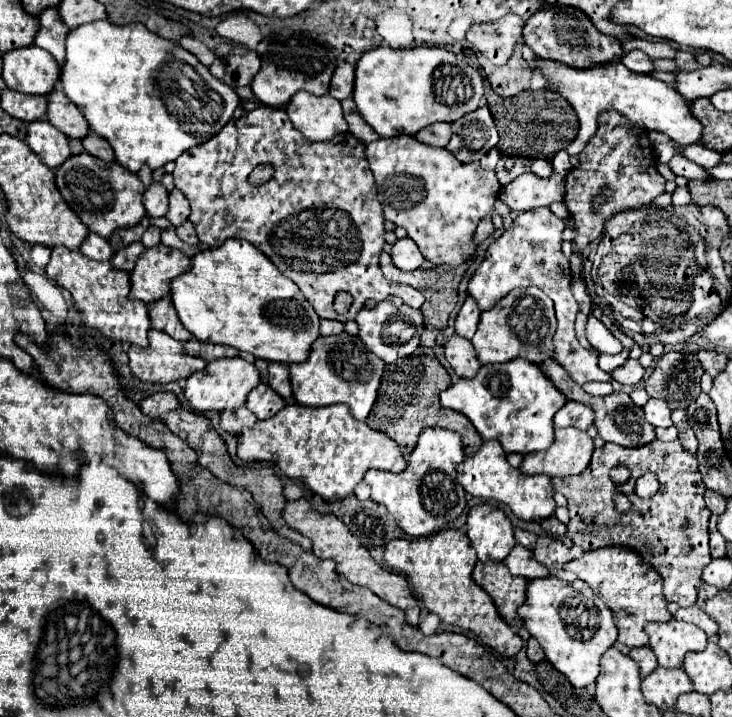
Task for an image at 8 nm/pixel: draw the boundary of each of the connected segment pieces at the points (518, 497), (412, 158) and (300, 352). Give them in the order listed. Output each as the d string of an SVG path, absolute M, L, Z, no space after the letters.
M497 440L483 442L483 446L461 464L457 464L457 480L475 498L495 500L505 506L519 518L519 520L543 520L555 512L553 500L553 486L549 476L525 476L517 468L511 468L507 462L507 454L503 452Z
M395 136L387 140L377 140L367 144L369 168L377 182L377 198L383 206L385 220L391 220L395 226L407 230L407 236L417 244L423 258L435 266L459 266L467 260L473 260L477 246L473 244L473 234L481 218L493 212L493 204L499 196L501 184L493 170L481 168L479 162L461 164L449 150L431 148L417 142L413 136Z
M227 240L219 248L199 252L191 258L191 264L193 266L187 274L173 278L171 296L179 320L195 340L233 346L267 362L295 364L309 358L311 344L319 338L319 318L311 304L303 298L297 284L287 276L281 276L275 264L269 262L267 256L263 256L257 248L253 248L253 244L247 240Z

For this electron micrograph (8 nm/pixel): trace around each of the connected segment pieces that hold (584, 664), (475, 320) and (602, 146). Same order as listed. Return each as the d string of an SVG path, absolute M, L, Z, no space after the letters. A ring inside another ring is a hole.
M555 576L529 582L527 600L519 608L519 618L529 634L541 644L547 660L565 674L575 688L585 688L597 680L599 660L617 640L617 628L607 604L595 594L581 594L573 584Z
M467 298L465 304L461 306L459 314L457 314L457 320L455 320L455 334L463 336L463 338L471 338L477 330L477 324L479 324L479 308L477 304L473 302L473 298Z
M603 112L597 118L597 132L579 154L579 170L569 172L565 178L565 204L579 234L595 240L603 232L603 224L611 214L649 206L659 194L665 192L665 178L655 170L653 144L643 124L629 124L617 112ZM605 192L605 202L593 208L593 200Z

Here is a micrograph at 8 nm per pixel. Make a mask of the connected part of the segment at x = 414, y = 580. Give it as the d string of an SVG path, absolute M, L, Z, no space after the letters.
M439 530L425 538L401 538L391 540L385 546L383 554L385 562L407 576L407 580L413 584L417 596L423 600L425 608L441 618L441 622L461 626L463 630L471 630L479 636L479 640L493 650L497 650L501 656L511 658L515 656L523 640L513 632L509 624L503 622L499 616L491 596L483 592L479 584L471 580L471 572L475 568L477 556L473 552L473 546L469 544L469 538L461 530Z

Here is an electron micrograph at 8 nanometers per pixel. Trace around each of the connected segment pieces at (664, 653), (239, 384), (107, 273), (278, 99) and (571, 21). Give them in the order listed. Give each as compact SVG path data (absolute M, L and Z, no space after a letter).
M669 620L663 624L645 624L649 634L649 648L655 652L659 666L681 668L687 652L701 652L707 646L707 634L687 622Z
M219 358L207 364L205 370L195 372L187 378L183 388L185 398L189 400L193 410L207 412L207 410L235 410L241 408L247 400L247 394L259 384L259 372L253 364L245 362L243 358Z
M57 246L51 252L49 266L45 268L47 276L55 280L59 286L67 288L79 306L83 320L87 326L101 330L111 340L131 342L137 346L147 344L147 332L151 328L147 304L143 302L129 302L129 288L131 280L127 272L115 270L111 262L97 262L83 256L77 250L69 250L65 246Z
M277 32L277 36L267 36L259 42L257 54L261 56L261 70L251 82L253 94L267 106L285 106L291 96L299 90L321 96L329 92L331 76L337 68L337 56L329 44L323 44L315 34L295 32L293 36L287 32Z
M545 6L527 20L527 26L523 28L523 40L535 52L537 58L555 60L569 68L579 68L579 70L619 62L619 58L623 56L623 48L617 38L601 34L583 12L573 8L569 8L569 12L561 10L563 8Z

